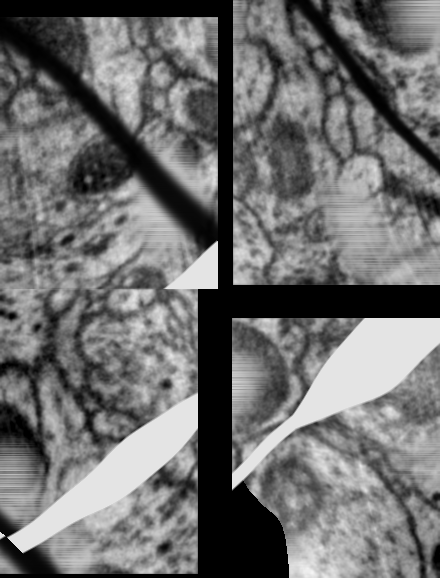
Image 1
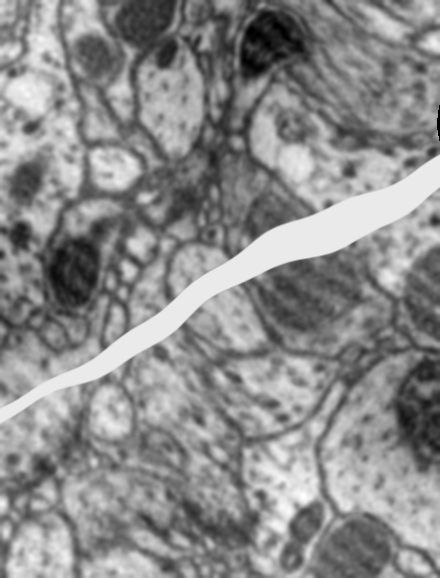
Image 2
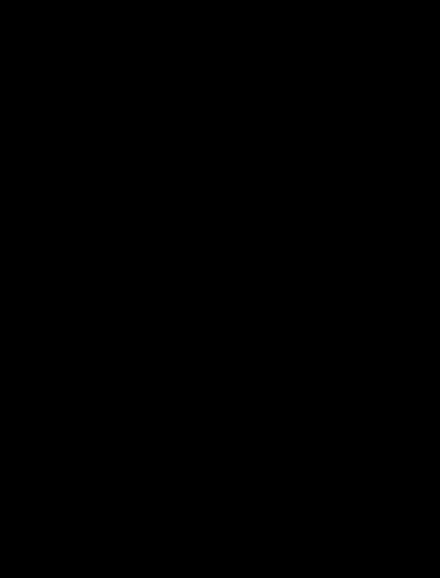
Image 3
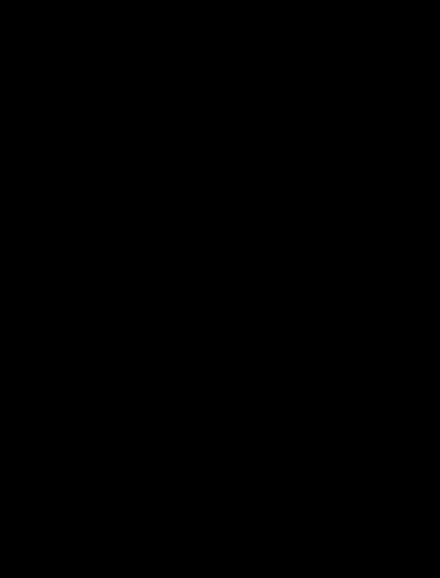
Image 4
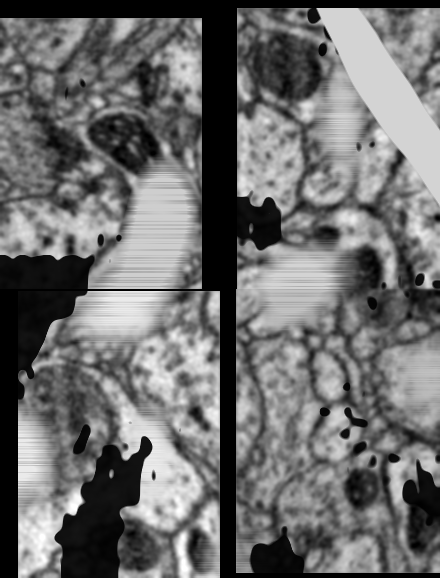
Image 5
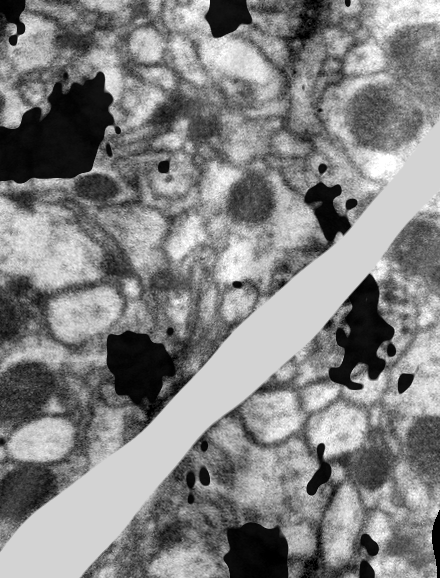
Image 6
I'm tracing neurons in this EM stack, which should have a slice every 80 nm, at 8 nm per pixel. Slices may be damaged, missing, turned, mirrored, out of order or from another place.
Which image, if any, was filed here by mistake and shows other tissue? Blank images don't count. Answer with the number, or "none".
6

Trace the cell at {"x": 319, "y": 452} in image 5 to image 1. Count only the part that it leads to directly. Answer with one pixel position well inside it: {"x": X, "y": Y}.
{"x": 360, "y": 177}

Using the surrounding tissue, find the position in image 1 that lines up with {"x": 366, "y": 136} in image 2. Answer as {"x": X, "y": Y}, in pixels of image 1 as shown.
{"x": 30, "y": 251}

